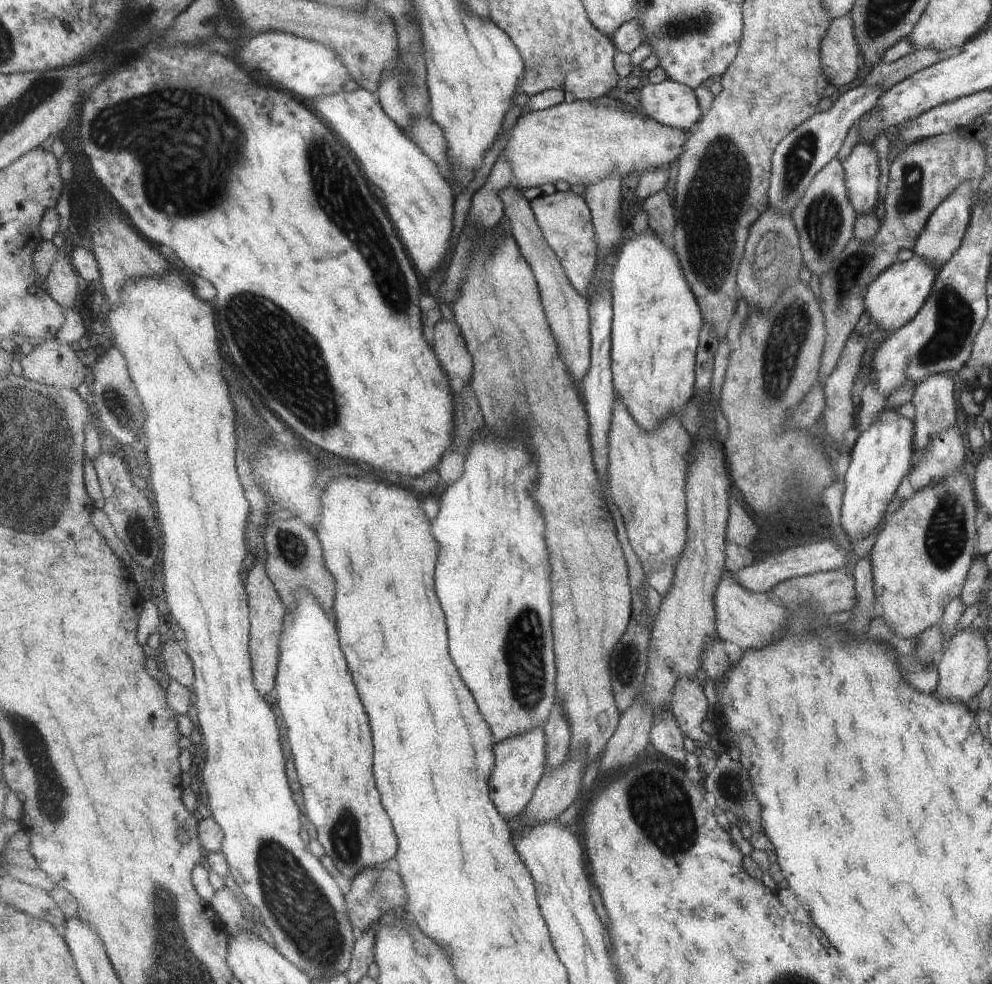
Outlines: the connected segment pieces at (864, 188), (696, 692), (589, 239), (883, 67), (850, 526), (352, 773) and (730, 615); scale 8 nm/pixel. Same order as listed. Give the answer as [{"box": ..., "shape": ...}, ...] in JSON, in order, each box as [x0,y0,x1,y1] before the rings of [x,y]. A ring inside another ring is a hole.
[{"box":[838,142,878,214],"shape":[[[858,142],[843,160],[838,160],[843,170],[843,184],[847,201],[854,214],[871,214],[878,198],[878,158],[869,143]]]},{"box":[671,676,708,742],"shape":[[[683,676],[677,682],[673,692],[671,713],[679,724],[679,728],[692,741],[707,742],[705,730],[701,728],[705,722],[708,705],[705,699],[703,686],[695,680]]]},{"box":[531,190,599,297],"shape":[[[545,190],[538,198],[531,202],[535,220],[547,240],[547,244],[553,248],[557,254],[567,278],[571,280],[573,288],[583,296],[589,297],[589,286],[593,284],[595,266],[597,266],[599,244],[597,244],[597,230],[593,225],[592,211],[588,203],[577,196],[575,192],[559,192],[555,190]]]},{"box":[863,48,943,91],"shape":[[[933,48],[918,49],[891,63],[880,63],[869,68],[869,74],[863,78],[865,86],[875,86],[887,91],[893,84],[906,80],[909,76],[936,64],[943,57],[943,51]]]},{"box":[840,408,913,544],"shape":[[[892,408],[883,410],[867,430],[860,432],[849,450],[847,466],[842,471],[845,488],[840,522],[851,544],[865,538],[871,530],[880,526],[885,508],[894,496],[901,478],[912,468],[913,451],[913,422]]]},{"box":[277,588,399,883],"shape":[[[301,588],[299,604],[283,620],[283,638],[279,644],[281,670],[277,674],[279,706],[289,726],[289,742],[295,754],[297,772],[305,792],[305,810],[319,830],[319,842],[333,858],[339,873],[350,883],[374,864],[389,862],[399,852],[399,842],[389,814],[381,806],[381,792],[374,775],[374,742],[368,712],[357,694],[345,654],[341,650],[338,626],[323,606],[319,606],[310,588]]]},{"box":[713,571,789,650],"shape":[[[727,571],[721,572],[713,594],[713,626],[720,641],[729,640],[731,644],[739,646],[739,650],[761,648],[769,644],[769,640],[781,638],[785,634],[785,622],[789,614],[781,606],[773,604],[766,593],[753,593],[739,586]]]}]

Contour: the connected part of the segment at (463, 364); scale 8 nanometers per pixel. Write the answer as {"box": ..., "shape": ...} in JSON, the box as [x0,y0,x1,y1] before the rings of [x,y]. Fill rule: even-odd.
{"box":[433,319,473,384],"shape":[[[441,319],[434,325],[433,349],[450,378],[460,377],[470,384],[473,378],[473,358],[458,324]]]}

